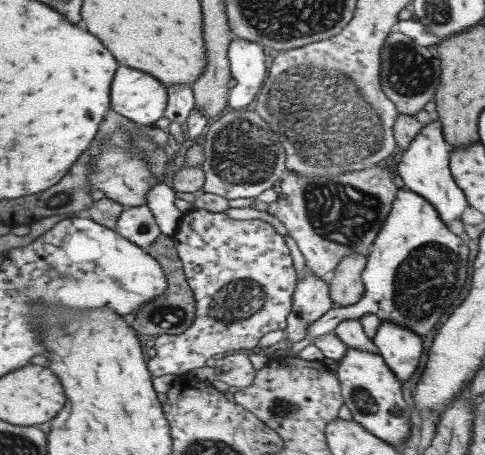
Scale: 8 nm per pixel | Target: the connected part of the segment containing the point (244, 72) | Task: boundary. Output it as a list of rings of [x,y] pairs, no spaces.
[[[240,37],[232,41],[228,55],[232,77],[236,80],[236,85],[230,90],[228,108],[248,109],[268,78],[269,56],[263,52],[263,45]]]

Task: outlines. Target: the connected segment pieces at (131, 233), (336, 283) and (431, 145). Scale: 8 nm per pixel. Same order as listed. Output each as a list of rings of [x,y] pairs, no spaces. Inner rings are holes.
[[[149,205],[125,208],[116,231],[144,248],[151,246],[163,233]]]
[[[349,254],[333,271],[333,278],[329,282],[329,292],[333,306],[349,306],[357,302],[363,293],[361,282],[367,258],[358,254]]]
[[[435,118],[429,124],[422,125],[421,130],[417,132],[417,135],[409,142],[407,148],[403,150],[401,161],[396,168],[396,173],[401,178],[404,188],[415,192],[421,198],[425,198],[435,208],[441,222],[446,226],[453,224],[463,214],[463,210],[468,205],[465,195],[455,184],[450,174],[448,167],[450,150],[449,144],[443,138],[441,124],[438,118]]]

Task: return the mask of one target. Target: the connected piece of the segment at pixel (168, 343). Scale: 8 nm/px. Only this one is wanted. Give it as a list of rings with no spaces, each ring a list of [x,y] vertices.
[[[194,208],[183,215],[173,237],[189,285],[194,288],[197,316],[193,326],[183,332],[183,336],[157,338],[157,356],[149,362],[153,377],[175,375],[185,378],[191,371],[207,366],[209,358],[217,359],[227,354],[251,350],[259,346],[267,332],[286,330],[299,278],[293,266],[291,250],[271,222],[260,219],[234,220],[226,212]]]

